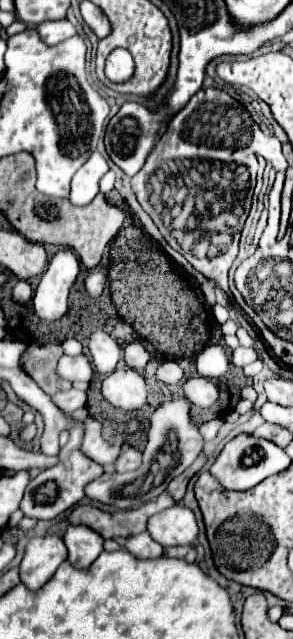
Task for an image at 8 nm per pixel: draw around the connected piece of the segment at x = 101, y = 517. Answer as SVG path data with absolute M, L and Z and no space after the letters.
M162 493L158 499L148 501L140 505L138 509L128 509L128 511L102 511L92 505L80 505L72 511L68 517L70 523L78 525L88 525L94 531L98 531L104 539L114 539L114 537L132 537L142 531L146 531L146 521L148 517L156 515L158 511L172 507L174 501L168 493Z

